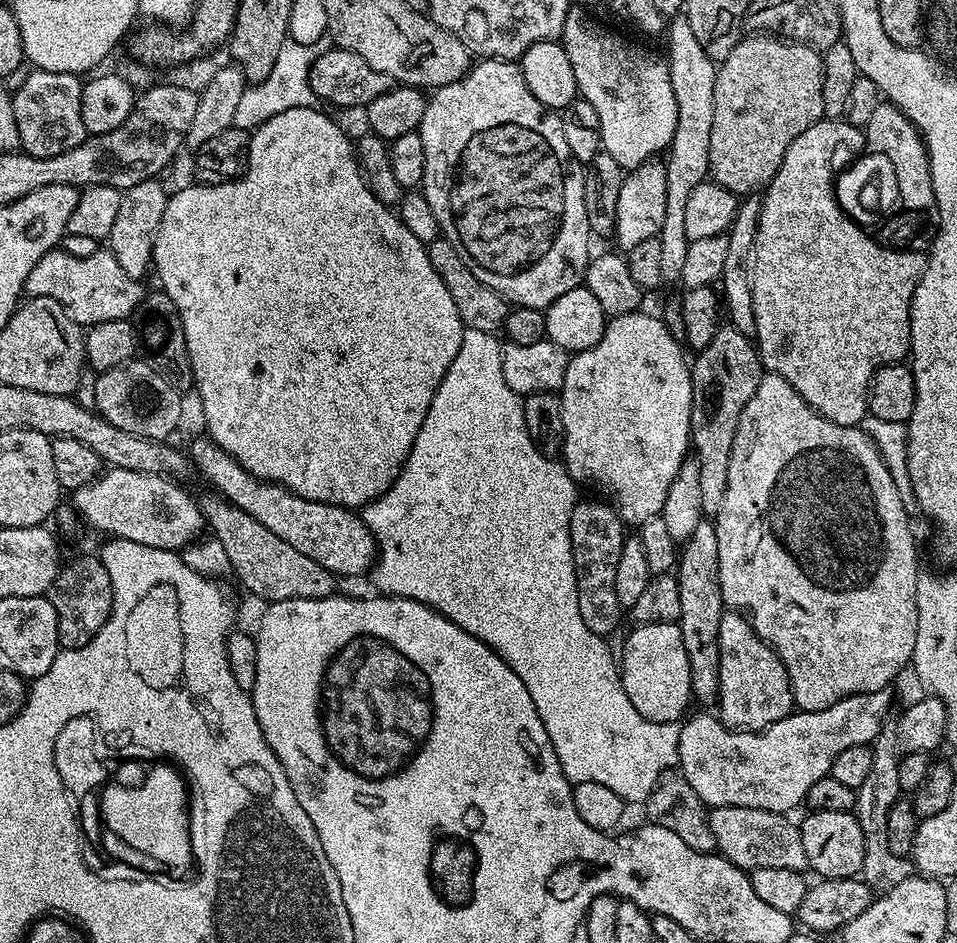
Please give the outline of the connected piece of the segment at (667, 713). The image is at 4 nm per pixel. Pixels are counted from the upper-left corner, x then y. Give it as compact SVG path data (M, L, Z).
M679 623L636 624L633 629L633 632L624 640L624 649L618 652L620 681L626 690L626 698L630 698L630 702L634 702L634 710L638 710L638 714L642 714L642 718L650 722L677 723L689 711L688 704L690 705L692 700L690 658L686 658L686 642L682 642L682 630Z

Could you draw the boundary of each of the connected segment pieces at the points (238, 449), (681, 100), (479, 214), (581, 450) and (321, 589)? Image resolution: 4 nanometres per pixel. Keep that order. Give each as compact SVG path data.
M313 106L286 110L282 114L274 114L274 118L270 118L270 122L255 129L248 142L246 167L239 178L233 178L227 182L212 182L207 186L200 186L200 189L184 188L181 192L176 193L173 191L169 195L166 212L162 214L158 234L154 238L152 262L154 272L160 275L159 287L172 299L176 312L180 315L180 328L184 331L184 345L192 367L194 392L200 395L200 408L204 411L204 424L208 427L206 432L210 439L218 446L222 446L222 450L226 450L226 454L233 456L251 476L280 484L283 488L290 489L296 496L307 500L323 504L336 504L339 508L349 510L360 510L371 500L379 500L403 470L410 450L414 446L414 438L418 438L418 430L422 430L426 410L430 410L430 402L434 402L434 394L438 390L442 378L446 378L446 370L450 366L450 362L454 362L454 354L458 354L458 346L462 346L462 334L465 326L458 314L458 306L454 306L454 298L450 298L450 290L446 290L446 282L442 282L442 278L438 278L438 270L434 270L434 266L430 266L426 245L418 242L418 238L414 238L414 234L410 234L410 230L406 230L399 215L389 205L378 202L378 198L374 198L374 194L368 188L368 181L362 171L362 165L353 141L351 144L347 134L326 113L319 112L318 109L319 107Z
M683 14L671 17L666 28L668 36L668 56L666 63L670 70L670 86L674 86L674 106L678 106L678 122L674 126L674 138L666 149L666 157L663 161L666 170L666 215L662 217L662 230L659 234L661 251L662 278L665 282L679 281L682 274L682 266L686 263L686 250L689 240L686 238L686 201L690 198L694 186L698 186L703 180L709 179L710 173L710 130L714 123L714 82L716 81L717 61L711 60L702 50L698 37L694 30L690 30L690 22Z
M481 59L473 63L466 75L458 78L458 82L450 82L446 86L435 89L427 97L428 105L422 114L422 122L418 129L422 138L422 154L424 155L424 183L422 191L424 201L430 206L434 218L438 222L443 239L458 250L458 258L470 266L470 274L478 278L478 282L486 282L509 305L521 308L548 308L554 298L562 298L566 290L574 290L585 283L584 274L590 261L588 254L588 219L586 218L586 202L584 201L584 173L579 160L570 154L570 146L566 146L566 137L562 135L562 122L555 111L544 107L534 94L530 94L530 86L526 86L526 78L522 74L519 63L510 60Z
M637 310L613 316L605 323L602 338L590 350L582 350L575 353L569 359L566 366L566 378L562 382L560 391L560 409L562 410L562 463L564 469L572 476L577 485L593 484L605 492L603 495L614 505L621 520L628 526L639 526L645 524L650 518L661 515L666 502L666 494L670 494L670 486L676 480L678 470L684 465L690 456L690 437L692 427L690 426L690 410L692 409L692 370L689 361L684 361L685 349L681 341L675 340L673 329L664 325L659 315L651 316L645 310Z
M223 495L199 497L200 513L211 535L222 542L226 558L230 558L232 576L240 579L240 584L248 592L253 592L263 602L273 600L293 600L294 598L326 598L337 591L337 577L326 566L318 566L314 558L294 550L290 542L282 542L278 534L270 534L258 518L246 514L246 510L235 508Z

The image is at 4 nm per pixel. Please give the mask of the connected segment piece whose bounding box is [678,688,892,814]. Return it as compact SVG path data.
M883 688L870 694L842 698L834 702L834 706L826 706L826 710L796 710L763 732L733 730L715 715L689 715L680 724L678 771L709 809L746 806L754 810L791 813L791 808L807 801L810 786L831 773L834 758L838 758L842 750L849 746L871 745L876 739L886 726L884 719L892 708L890 693L888 688Z

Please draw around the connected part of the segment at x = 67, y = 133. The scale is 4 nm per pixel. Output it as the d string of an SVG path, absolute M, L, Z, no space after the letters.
M29 71L12 92L14 122L18 122L20 148L34 158L54 158L66 150L74 150L88 136L82 122L81 77L74 72Z

